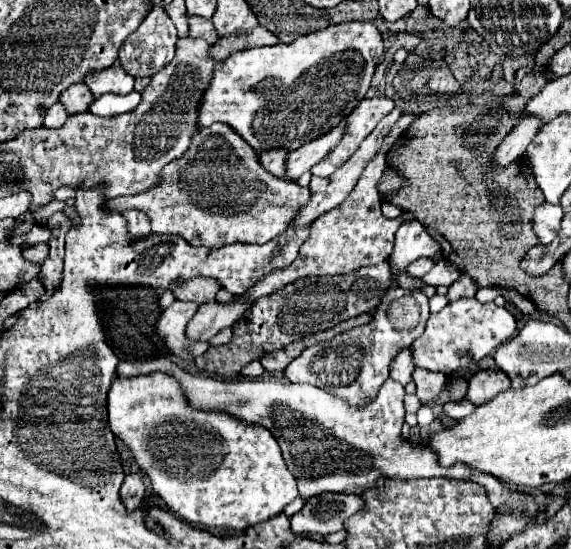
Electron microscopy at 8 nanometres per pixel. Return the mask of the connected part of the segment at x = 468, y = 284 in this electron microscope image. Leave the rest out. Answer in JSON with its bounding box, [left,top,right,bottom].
[446,276,476,302]

